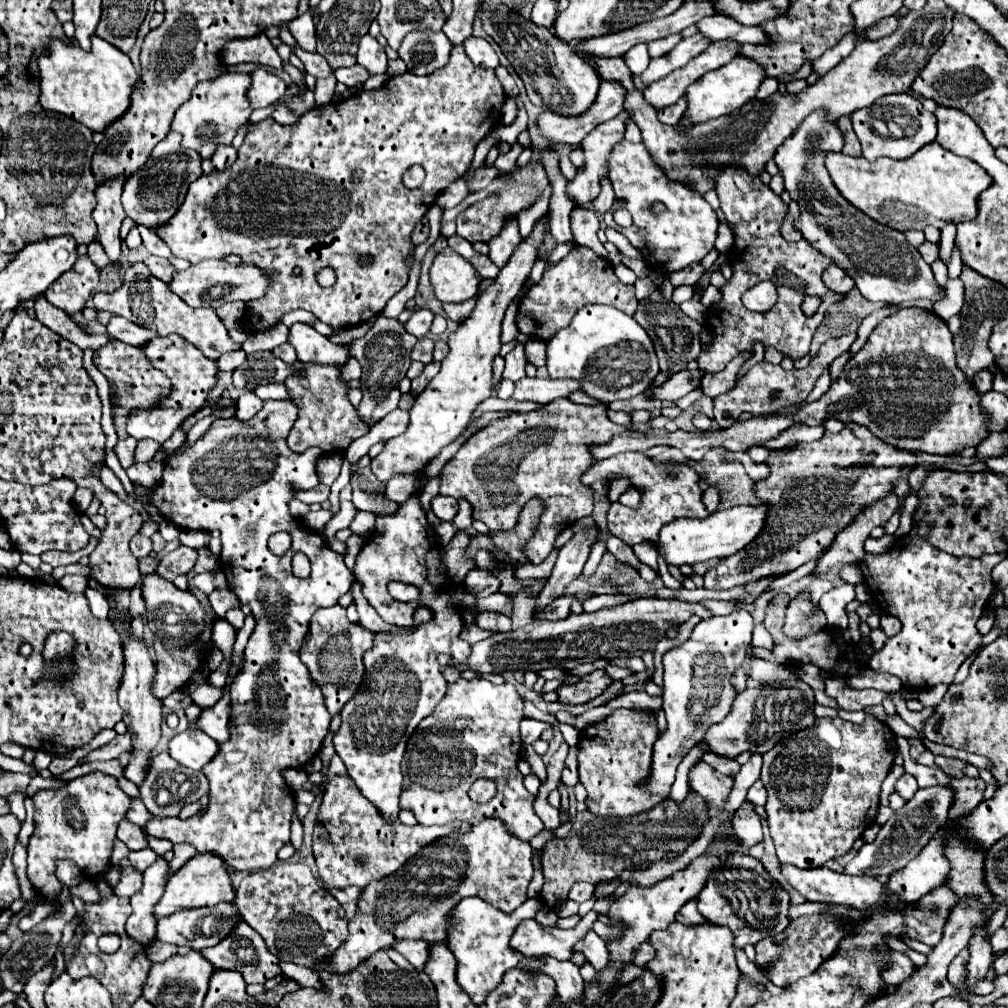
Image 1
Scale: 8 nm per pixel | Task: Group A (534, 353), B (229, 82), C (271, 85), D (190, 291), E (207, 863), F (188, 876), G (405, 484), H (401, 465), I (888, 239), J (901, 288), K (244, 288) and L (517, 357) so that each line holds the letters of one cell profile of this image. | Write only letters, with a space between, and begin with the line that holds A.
A
B
C
D K
E F
G
H
I J
L

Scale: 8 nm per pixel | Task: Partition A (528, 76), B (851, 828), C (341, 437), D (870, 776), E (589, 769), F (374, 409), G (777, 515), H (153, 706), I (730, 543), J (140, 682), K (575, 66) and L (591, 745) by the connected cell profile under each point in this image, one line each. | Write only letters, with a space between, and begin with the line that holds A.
A K
B D
C
E L
F
G
H J
I

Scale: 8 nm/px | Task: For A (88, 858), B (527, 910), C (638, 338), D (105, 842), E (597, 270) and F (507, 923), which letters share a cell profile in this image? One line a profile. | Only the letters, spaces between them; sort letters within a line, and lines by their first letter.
A D
B F
C
E

